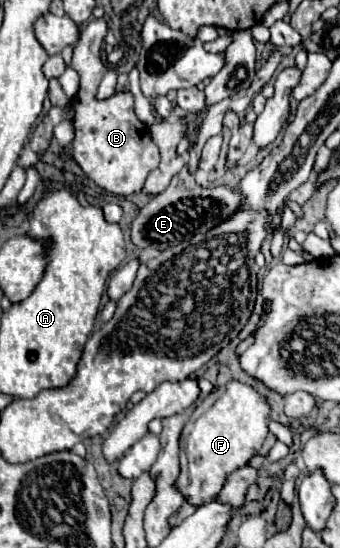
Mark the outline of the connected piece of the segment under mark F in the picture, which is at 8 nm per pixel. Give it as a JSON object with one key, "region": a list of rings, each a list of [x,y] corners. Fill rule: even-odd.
{"region":[[[230,381],[226,387],[216,387],[216,391],[212,391],[192,411],[192,415],[180,435],[180,475],[174,483],[188,503],[200,505],[200,503],[216,497],[220,493],[220,489],[224,487],[228,475],[250,463],[250,459],[260,451],[264,437],[268,433],[268,427],[266,427],[268,415],[270,415],[270,407],[262,401],[262,397],[250,385],[244,385],[238,381]]]}

